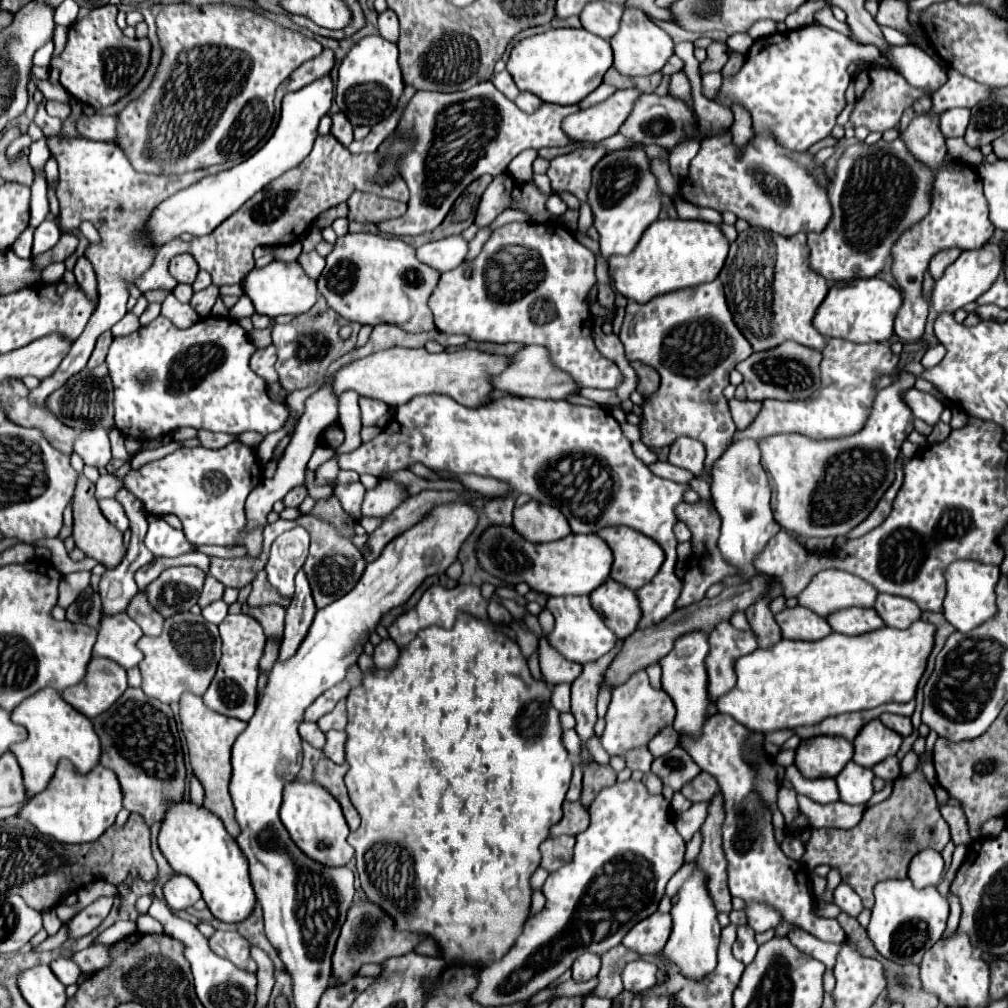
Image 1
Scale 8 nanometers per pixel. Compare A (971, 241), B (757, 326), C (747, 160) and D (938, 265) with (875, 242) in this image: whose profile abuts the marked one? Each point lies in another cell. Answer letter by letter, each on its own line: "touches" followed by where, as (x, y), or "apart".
A: touches (918, 221)
B: touches (809, 264)
C: touches (830, 208)
D: apart

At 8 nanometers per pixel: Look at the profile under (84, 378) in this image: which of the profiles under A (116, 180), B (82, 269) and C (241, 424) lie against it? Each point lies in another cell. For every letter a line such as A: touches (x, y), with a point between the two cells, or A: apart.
A: touches (63, 384)
B: apart
C: touches (113, 392)

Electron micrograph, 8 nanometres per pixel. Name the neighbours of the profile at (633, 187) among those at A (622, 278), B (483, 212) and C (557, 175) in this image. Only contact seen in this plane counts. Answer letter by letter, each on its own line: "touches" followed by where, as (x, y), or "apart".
A: touches (637, 242)
B: apart
C: touches (591, 176)

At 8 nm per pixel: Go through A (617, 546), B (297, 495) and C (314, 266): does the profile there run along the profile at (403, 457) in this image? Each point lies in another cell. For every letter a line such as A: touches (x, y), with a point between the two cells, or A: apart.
A: touches (646, 536)
B: apart
C: apart

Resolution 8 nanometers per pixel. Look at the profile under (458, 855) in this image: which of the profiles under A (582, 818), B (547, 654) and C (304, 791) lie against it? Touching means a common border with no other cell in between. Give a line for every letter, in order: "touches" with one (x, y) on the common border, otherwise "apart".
A: touches (560, 817)
B: touches (546, 682)
C: touches (350, 843)

